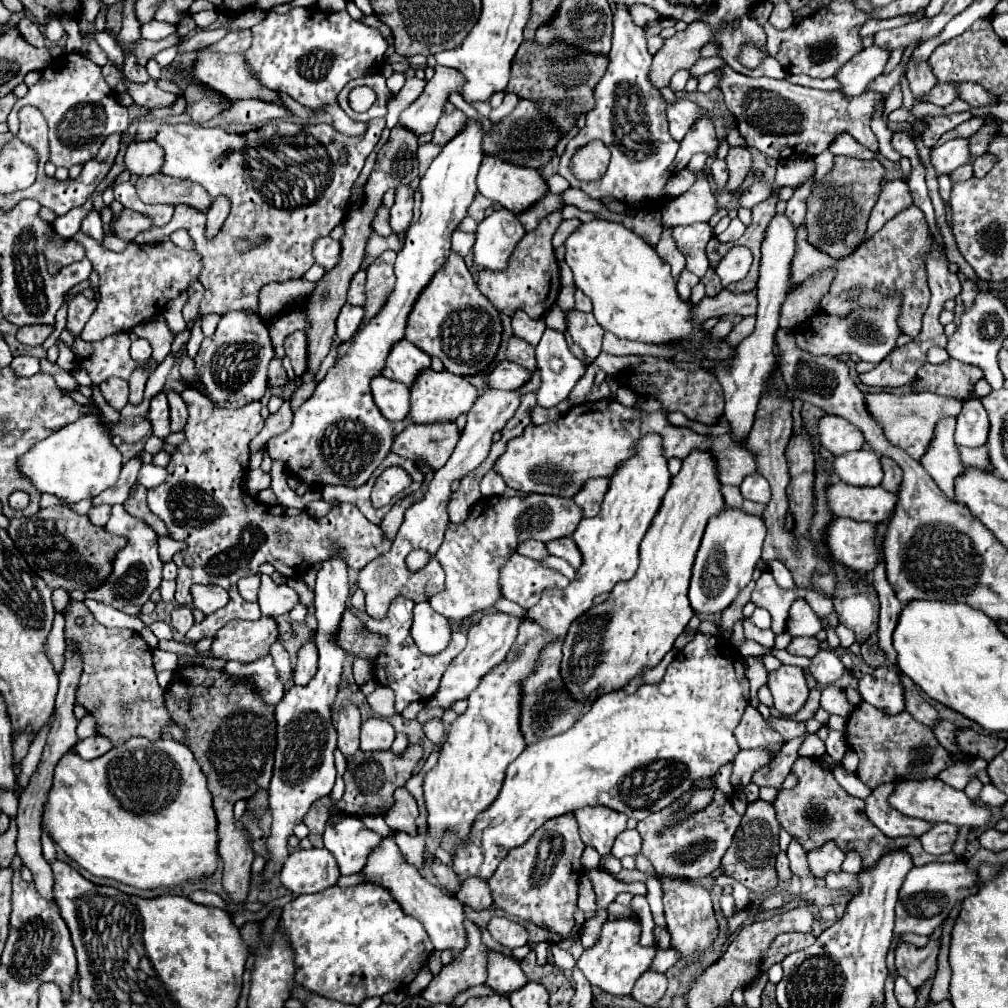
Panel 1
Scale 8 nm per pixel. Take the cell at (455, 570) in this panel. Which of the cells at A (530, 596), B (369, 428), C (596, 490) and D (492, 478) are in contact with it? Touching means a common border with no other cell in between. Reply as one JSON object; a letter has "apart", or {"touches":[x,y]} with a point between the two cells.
{"A":{"touches":[500,571]},"B":"apart","C":{"touches":[578,506]},"D":{"touches":[492,495]}}

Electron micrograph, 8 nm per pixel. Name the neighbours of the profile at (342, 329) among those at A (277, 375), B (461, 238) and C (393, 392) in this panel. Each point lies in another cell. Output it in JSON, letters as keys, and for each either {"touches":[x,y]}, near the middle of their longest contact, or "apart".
{"A":"apart","B":"apart","C":"apart"}

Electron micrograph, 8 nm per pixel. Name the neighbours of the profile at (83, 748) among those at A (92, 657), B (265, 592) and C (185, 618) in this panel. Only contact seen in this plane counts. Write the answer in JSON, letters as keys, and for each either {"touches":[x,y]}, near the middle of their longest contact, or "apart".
{"A":{"touches":[106,738]},"B":"apart","C":"apart"}

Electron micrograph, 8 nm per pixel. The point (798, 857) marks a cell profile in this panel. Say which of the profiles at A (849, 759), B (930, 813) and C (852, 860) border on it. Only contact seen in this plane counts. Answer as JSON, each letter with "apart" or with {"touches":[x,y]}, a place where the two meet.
{"A":"apart","B":"apart","C":"apart"}

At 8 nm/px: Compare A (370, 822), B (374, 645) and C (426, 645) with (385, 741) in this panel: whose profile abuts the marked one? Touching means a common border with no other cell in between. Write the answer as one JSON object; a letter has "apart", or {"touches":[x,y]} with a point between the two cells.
{"A":"apart","B":"apart","C":"apart"}

